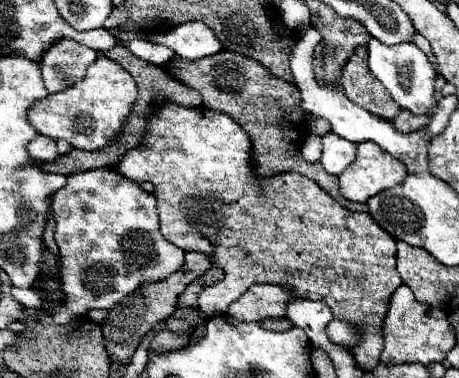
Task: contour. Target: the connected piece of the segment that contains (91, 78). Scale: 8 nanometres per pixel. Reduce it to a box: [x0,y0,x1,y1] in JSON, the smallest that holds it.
[28,57,136,151]

